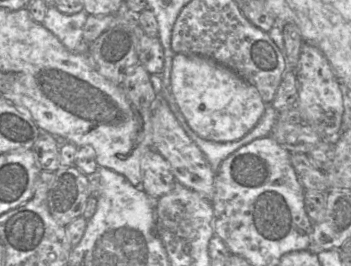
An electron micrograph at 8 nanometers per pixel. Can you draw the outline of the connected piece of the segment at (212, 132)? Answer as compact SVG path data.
M200 55L173 56L170 90L189 127L201 138L215 142L241 139L256 126L267 105L257 88L235 71Z

